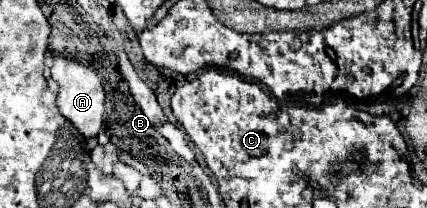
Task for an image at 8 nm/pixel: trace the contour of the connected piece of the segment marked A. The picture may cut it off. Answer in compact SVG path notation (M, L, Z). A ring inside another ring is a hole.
M54 56L52 64L52 78L58 82L58 110L64 118L68 118L84 138L94 138L102 128L102 114L104 114L104 88L102 80L84 64L76 64L64 56Z

